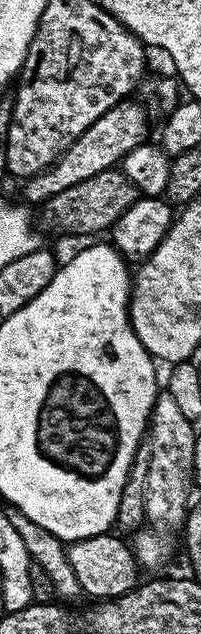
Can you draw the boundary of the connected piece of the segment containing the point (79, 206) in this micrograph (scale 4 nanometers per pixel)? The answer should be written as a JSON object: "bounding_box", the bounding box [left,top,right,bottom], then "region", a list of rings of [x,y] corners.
{"bounding_box":[40,166,140,238],"region":[[[115,166],[108,170],[100,170],[100,174],[92,174],[92,178],[84,178],[84,182],[76,182],[76,186],[68,186],[68,190],[48,198],[46,203],[41,205],[40,212],[42,212],[43,222],[54,232],[63,232],[66,236],[94,238],[97,237],[94,236],[97,232],[105,233],[113,228],[120,214],[124,214],[124,210],[131,208],[138,199],[140,199],[140,193],[132,182],[132,178],[128,178],[128,174],[124,174],[121,167]]]}

